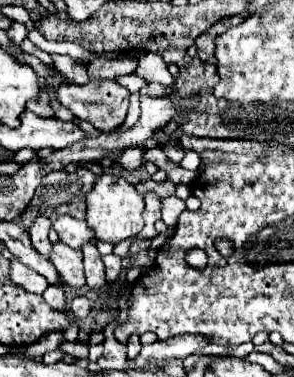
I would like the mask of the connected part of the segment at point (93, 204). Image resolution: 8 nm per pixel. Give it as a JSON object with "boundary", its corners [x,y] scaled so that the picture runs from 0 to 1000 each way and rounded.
{"boundary":[[[340,464],[327,469],[313,512],[293,517],[299,560],[293,560],[293,592],[327,618],[333,639],[361,639],[381,650],[401,650],[408,639],[463,623],[490,602],[490,528],[469,517],[456,491],[442,491],[422,469],[388,464]]]}

